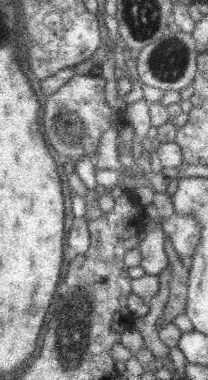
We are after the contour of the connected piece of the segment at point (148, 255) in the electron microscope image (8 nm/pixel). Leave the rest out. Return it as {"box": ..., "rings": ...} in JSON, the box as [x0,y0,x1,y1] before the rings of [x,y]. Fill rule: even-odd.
{"box":[137,221,167,276],"rings":[[[148,221],[144,227],[145,238],[137,247],[140,253],[139,266],[146,275],[157,276],[167,265],[166,256],[162,248],[164,235],[159,223]]]}

